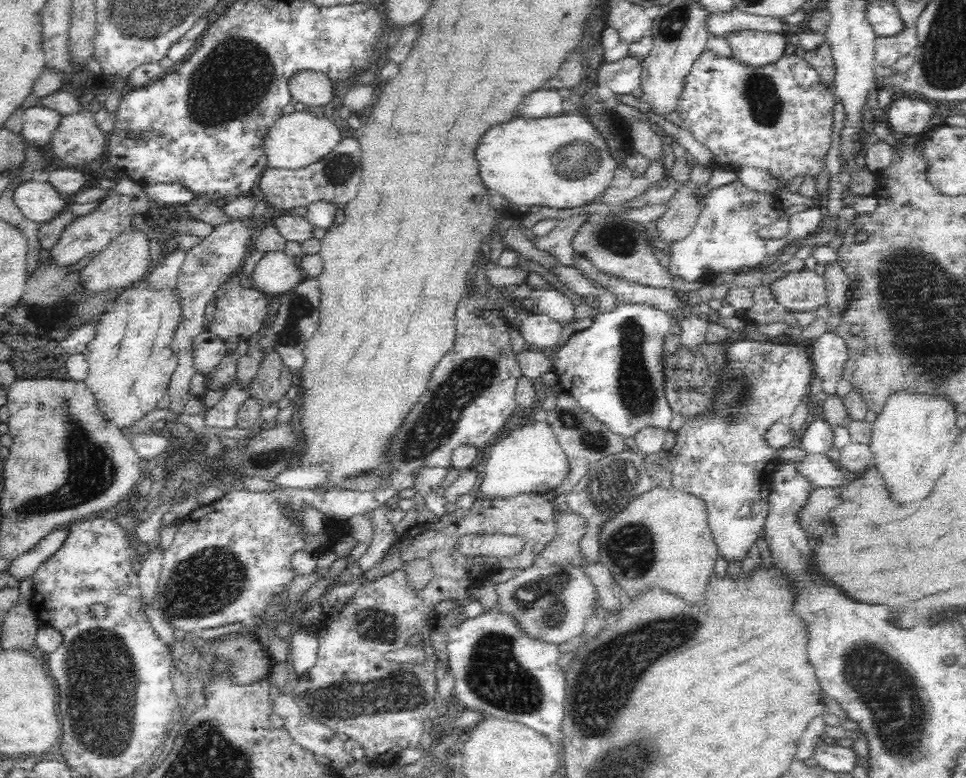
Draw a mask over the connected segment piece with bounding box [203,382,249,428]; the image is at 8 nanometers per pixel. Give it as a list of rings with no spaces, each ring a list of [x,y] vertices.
[[[234,382],[224,390],[224,395],[211,409],[204,412],[206,425],[212,428],[234,428],[237,427],[237,416],[240,404],[249,397],[249,393],[242,391],[238,383]]]

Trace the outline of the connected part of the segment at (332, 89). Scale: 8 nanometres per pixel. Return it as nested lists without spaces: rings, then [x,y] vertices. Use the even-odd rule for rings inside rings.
[[[317,70],[297,72],[288,81],[291,97],[302,106],[331,106],[337,94],[336,82]]]

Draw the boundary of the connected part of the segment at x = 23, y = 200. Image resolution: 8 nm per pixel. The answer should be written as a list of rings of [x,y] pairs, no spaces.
[[[35,180],[21,182],[14,190],[13,200],[21,213],[32,220],[44,224],[68,208],[71,199],[60,196],[49,181]]]

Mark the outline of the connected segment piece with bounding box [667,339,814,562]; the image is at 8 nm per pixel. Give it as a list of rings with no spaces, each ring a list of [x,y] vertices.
[[[744,339],[741,341],[734,341],[732,346],[728,348],[728,352],[724,352],[724,366],[716,372],[716,396],[712,398],[712,404],[708,410],[696,414],[696,416],[688,416],[684,426],[674,431],[674,446],[667,451],[667,458],[670,462],[671,486],[676,490],[682,492],[690,492],[694,496],[699,496],[707,508],[707,521],[711,528],[711,533],[716,543],[717,550],[722,552],[726,560],[744,560],[746,552],[754,546],[754,542],[761,537],[763,532],[765,520],[768,514],[768,492],[770,492],[770,484],[772,480],[772,472],[778,463],[778,456],[780,451],[774,450],[771,444],[766,440],[766,433],[768,429],[776,422],[788,420],[790,415],[794,413],[794,409],[801,401],[809,400],[808,386],[814,378],[814,368],[810,359],[809,347],[802,344],[784,344],[782,342],[771,341],[753,341],[752,339]]]

